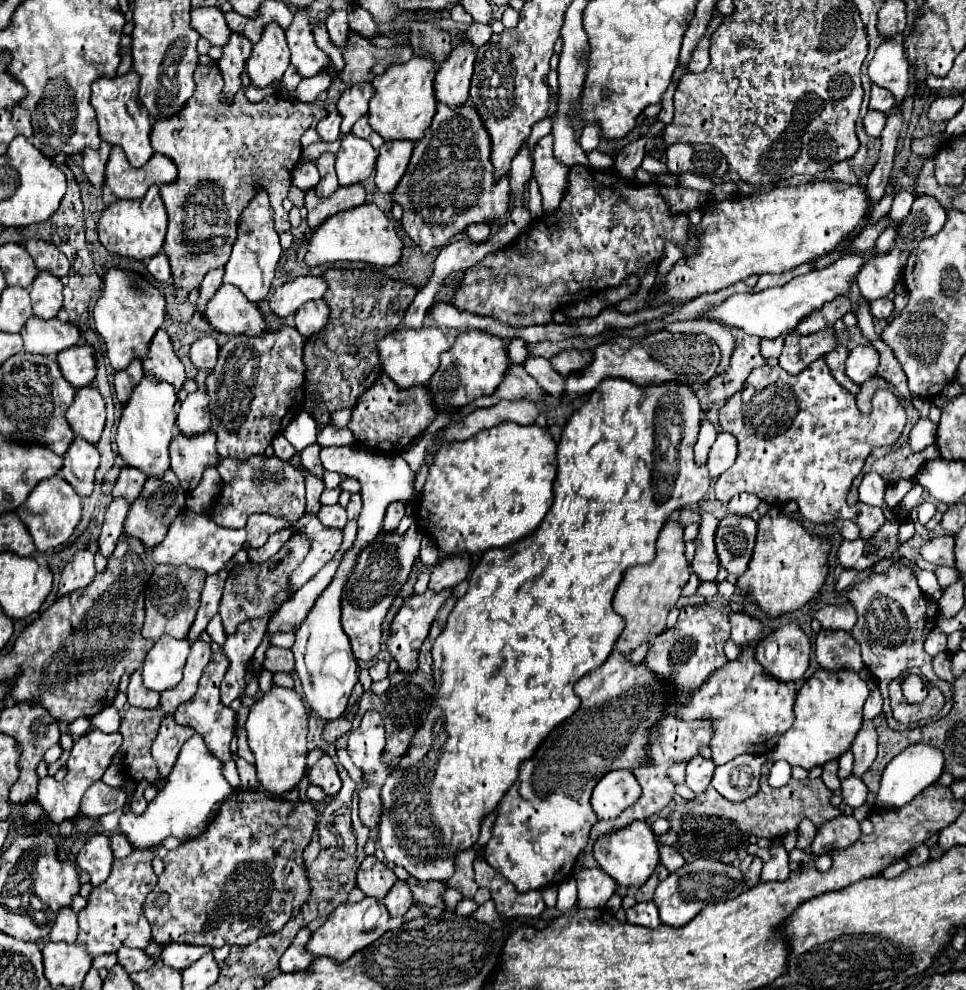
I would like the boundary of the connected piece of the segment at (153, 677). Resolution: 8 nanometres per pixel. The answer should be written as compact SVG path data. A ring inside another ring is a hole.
M170 635L158 639L142 665L142 679L146 689L166 691L182 681L182 669L190 653L186 639L174 639Z

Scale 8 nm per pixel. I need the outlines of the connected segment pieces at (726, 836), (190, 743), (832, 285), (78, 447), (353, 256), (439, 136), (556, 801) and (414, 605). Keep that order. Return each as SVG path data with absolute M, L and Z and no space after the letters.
M764 763L760 791L742 803L730 803L714 787L708 787L706 793L696 795L692 801L676 805L668 817L670 831L660 835L658 841L662 845L676 847L688 863L706 855L722 863L732 863L736 861L738 851L748 845L750 835L776 839L786 835L788 831L798 829L798 823L802 819L810 819L814 825L820 827L822 823L840 815L840 811L830 805L832 793L822 783L822 779L804 779L804 781L792 779L786 787L774 789L768 785L770 767L772 767L770 763Z
M194 733L180 749L180 755L166 777L166 785L158 791L158 795L148 803L146 811L142 815L136 815L134 811L124 811L118 821L118 833L128 839L128 843L134 849L140 851L152 851L162 845L164 839L176 837L180 841L188 841L192 837L202 835L206 831L208 823L218 813L222 801L232 793L234 789L228 785L228 781L222 777L222 763L206 749L202 737Z
M846 255L846 257L838 259L834 265L794 277L792 281L788 281L782 287L772 287L772 289L758 291L758 293L732 295L724 303L704 311L700 315L700 319L728 325L728 327L740 329L748 335L760 337L760 339L776 339L784 333L790 333L814 309L820 309L824 303L832 301L834 297L844 295L850 287L850 281L860 273L862 265L864 265L864 259L860 255Z
M76 437L70 449L64 453L62 477L74 487L80 497L88 497L94 489L94 473L100 463L100 453L86 439Z
M370 203L326 219L326 223L318 227L318 231L312 231L312 237L306 245L308 253L304 261L310 267L336 261L364 261L380 267L394 267L402 257L402 239L396 233L394 221Z
M438 103L436 115L432 119L430 129L426 131L424 139L416 141L414 155L410 159L408 171L392 191L392 201L398 203L404 211L402 227L406 235L420 247L422 253L432 249L440 249L450 243L450 239L462 233L468 225L476 223L492 223L508 211L508 177L502 177L494 183L492 177L492 163L490 163L490 137L472 105L462 107L448 107Z
M616 649L602 667L584 675L574 685L574 691L582 699L580 709L550 733L532 759L522 763L516 783L498 805L492 839L484 849L484 859L490 863L490 867L502 873L520 893L560 885L572 877L578 855L588 841L588 833L598 821L590 805L594 785L608 771L632 771L642 763L650 763L650 753L646 751L646 731L650 731L650 727L658 723L658 715L666 711L666 687L654 679L654 671L650 671L646 665L632 665L628 657Z
M426 589L424 593L416 595L412 593L400 607L400 611L396 613L396 617L392 619L390 623L390 635L388 635L388 651L390 655L396 659L398 663L398 671L402 673L414 673L418 669L418 653L420 653L420 647L430 631L430 625L438 613L438 609L442 607L442 603L452 595L452 591L430 591Z

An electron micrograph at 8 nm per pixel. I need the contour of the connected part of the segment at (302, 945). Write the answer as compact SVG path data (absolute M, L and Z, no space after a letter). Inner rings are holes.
M300 929L298 935L294 937L292 945L284 951L284 955L280 957L280 971L282 973L292 973L292 971L306 971L310 967L310 963L314 961L314 955L310 955L306 951L306 943L310 939L310 931L308 929Z

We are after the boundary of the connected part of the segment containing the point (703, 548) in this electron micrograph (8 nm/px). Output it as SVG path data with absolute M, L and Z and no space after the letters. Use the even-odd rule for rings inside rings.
M704 513L702 521L700 521L700 533L694 541L696 555L690 565L702 583L714 581L716 573L718 573L718 557L716 557L716 545L714 545L716 527L718 527L718 519L710 513Z

